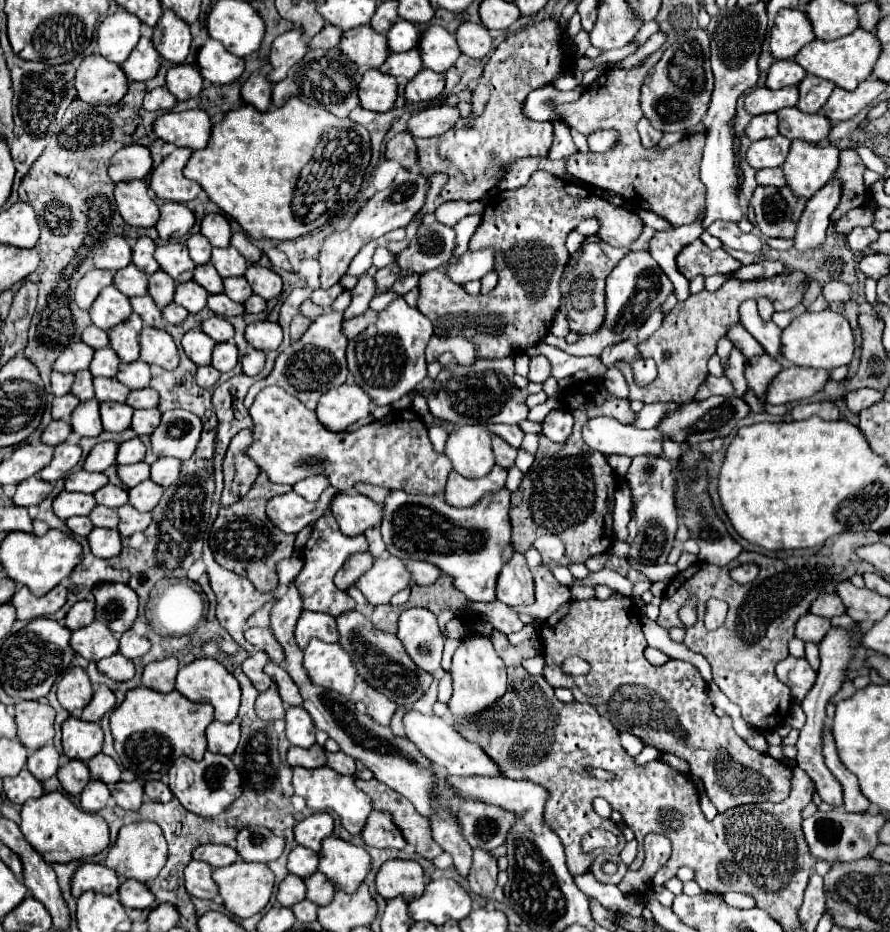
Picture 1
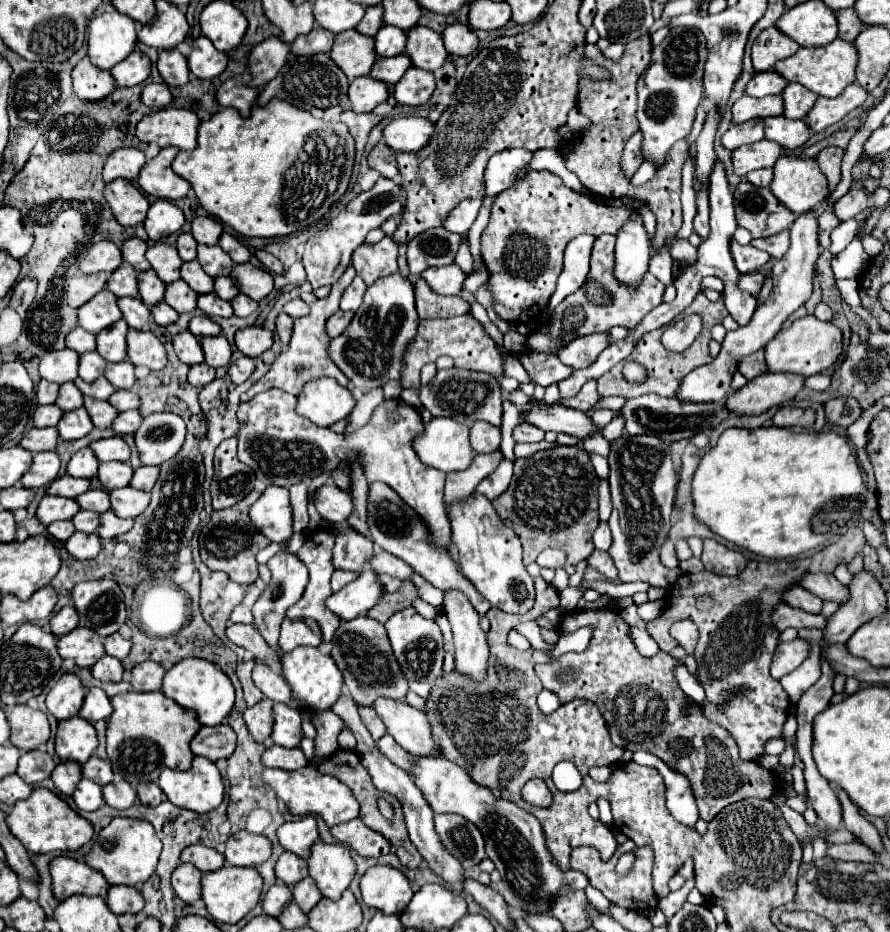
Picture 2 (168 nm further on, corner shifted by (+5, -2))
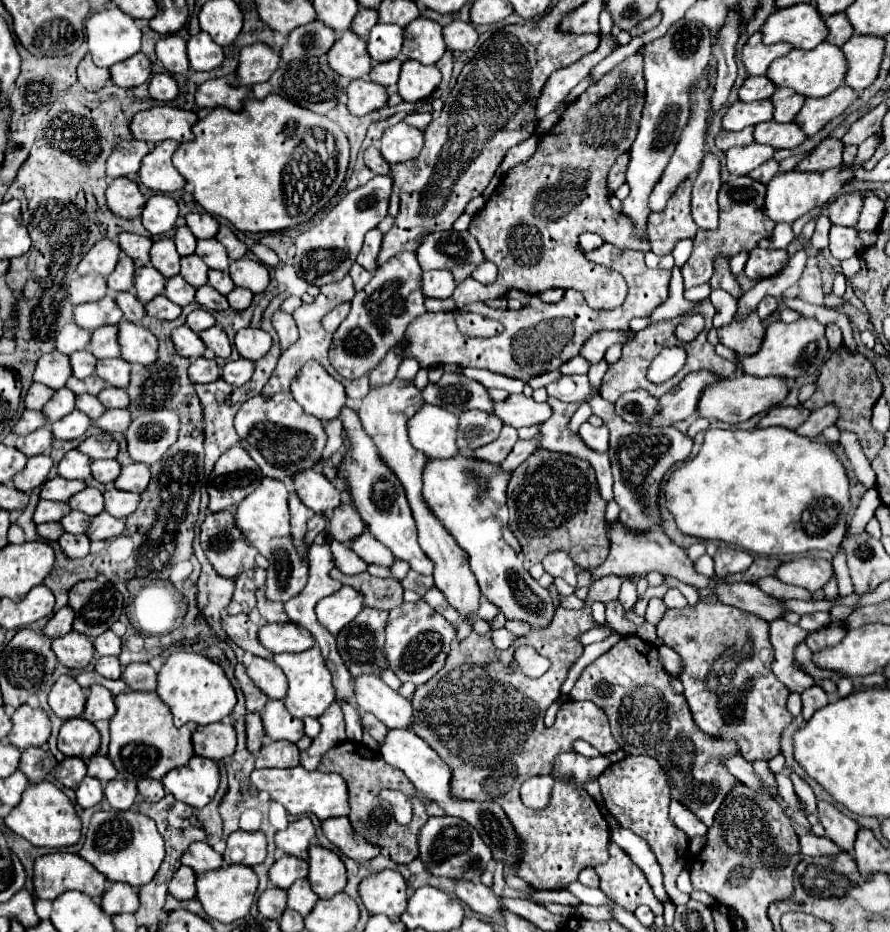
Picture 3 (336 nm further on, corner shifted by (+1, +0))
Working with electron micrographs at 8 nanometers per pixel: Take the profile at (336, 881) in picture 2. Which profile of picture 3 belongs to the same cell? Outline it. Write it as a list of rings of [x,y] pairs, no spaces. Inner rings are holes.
[[[312,845],[308,863],[308,881],[320,899],[332,899],[336,893],[344,891],[348,875],[346,865],[338,853],[322,845]]]

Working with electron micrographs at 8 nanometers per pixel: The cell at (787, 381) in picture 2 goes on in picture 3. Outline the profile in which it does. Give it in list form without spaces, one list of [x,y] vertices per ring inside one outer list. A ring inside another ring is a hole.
[[[740,375],[740,377],[730,377],[722,379],[710,389],[704,389],[700,397],[700,417],[704,419],[718,419],[726,423],[742,423],[748,421],[750,417],[768,411],[772,405],[780,405],[788,397],[788,383],[784,377],[752,377],[752,375]]]

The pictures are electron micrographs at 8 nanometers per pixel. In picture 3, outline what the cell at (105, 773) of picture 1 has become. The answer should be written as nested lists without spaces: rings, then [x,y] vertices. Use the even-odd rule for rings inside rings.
[[[96,753],[92,759],[88,759],[88,777],[96,777],[102,783],[106,783],[116,777],[116,769],[108,757]]]

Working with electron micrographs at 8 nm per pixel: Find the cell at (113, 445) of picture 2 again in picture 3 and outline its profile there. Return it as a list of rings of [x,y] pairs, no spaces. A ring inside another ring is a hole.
[[[98,433],[98,435],[90,435],[88,439],[84,439],[78,445],[78,451],[86,453],[90,459],[116,459],[120,445],[118,441],[112,439],[112,435]]]

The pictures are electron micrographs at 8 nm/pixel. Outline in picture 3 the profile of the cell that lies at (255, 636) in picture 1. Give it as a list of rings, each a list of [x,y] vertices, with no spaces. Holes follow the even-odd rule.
[[[226,615],[222,617],[222,627],[226,635],[244,651],[250,651],[264,659],[272,659],[272,653],[260,645],[258,627],[248,619],[248,615],[234,615],[234,617]]]

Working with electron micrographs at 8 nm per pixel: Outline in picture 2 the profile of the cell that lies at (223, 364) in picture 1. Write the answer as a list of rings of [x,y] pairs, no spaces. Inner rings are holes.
[[[224,335],[202,337],[202,339],[200,339],[200,345],[202,345],[202,351],[204,351],[206,363],[208,363],[210,367],[228,365],[232,351],[230,351],[230,343],[226,341]]]

